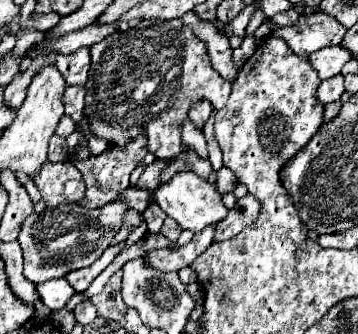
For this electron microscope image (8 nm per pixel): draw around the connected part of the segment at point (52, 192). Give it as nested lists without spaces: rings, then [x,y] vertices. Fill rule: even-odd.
[[[46,162],[34,178],[34,184],[48,206],[78,202],[84,192],[80,172],[68,162]]]

